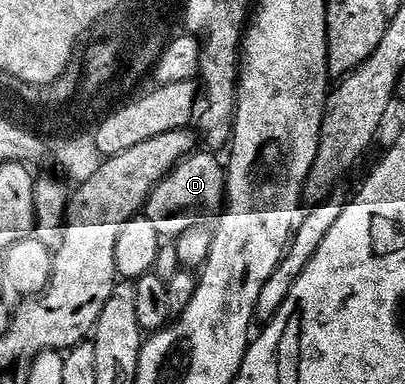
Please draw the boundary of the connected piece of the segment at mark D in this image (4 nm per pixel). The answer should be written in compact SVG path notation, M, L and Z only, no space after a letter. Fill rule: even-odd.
M193 151L180 158L155 185L152 186L151 191L148 192L148 199L142 206L143 216L150 219L150 223L154 223L154 231L160 234L164 239L175 239L182 232L183 229L190 227L198 221L201 216L199 213L208 213L219 210L224 199L224 170L225 166L222 164L215 152Z

